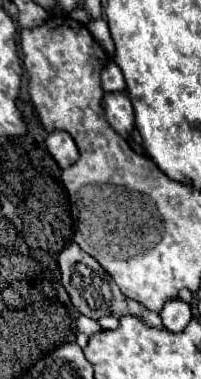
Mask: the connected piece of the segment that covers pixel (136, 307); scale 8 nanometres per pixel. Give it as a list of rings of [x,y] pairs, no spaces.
[[[71,243],[67,249],[63,249],[59,253],[57,267],[61,271],[61,285],[65,287],[65,291],[71,297],[71,303],[75,305],[75,309],[81,315],[91,317],[91,319],[99,319],[99,317],[107,317],[107,315],[113,315],[113,317],[121,319],[125,315],[135,315],[145,325],[155,327],[155,329],[163,329],[161,317],[157,313],[151,313],[151,311],[143,309],[139,303],[123,297],[123,293],[119,293],[119,287],[115,285],[115,281],[111,281],[111,275],[91,255],[87,255],[77,243]]]

